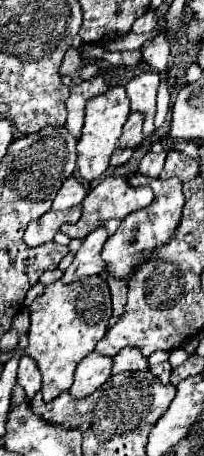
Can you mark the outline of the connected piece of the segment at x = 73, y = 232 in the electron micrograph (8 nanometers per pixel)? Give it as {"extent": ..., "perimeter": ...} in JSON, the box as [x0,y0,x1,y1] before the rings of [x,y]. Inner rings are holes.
{"extent":[60,176,152,238],"perimeter":[[[108,176],[96,188],[92,188],[88,192],[88,196],[82,200],[82,216],[80,216],[80,220],[76,224],[64,224],[60,228],[60,232],[68,234],[70,238],[84,238],[84,236],[88,236],[88,232],[92,232],[94,228],[102,226],[104,220],[124,218],[134,210],[146,208],[150,202],[152,202],[152,190],[150,188],[132,188],[126,178]]]}

